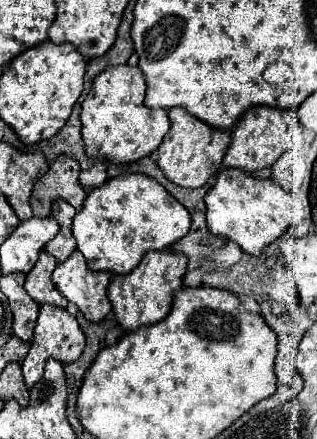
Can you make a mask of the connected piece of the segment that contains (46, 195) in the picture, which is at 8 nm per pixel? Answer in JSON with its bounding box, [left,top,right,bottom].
[32,154,84,216]

